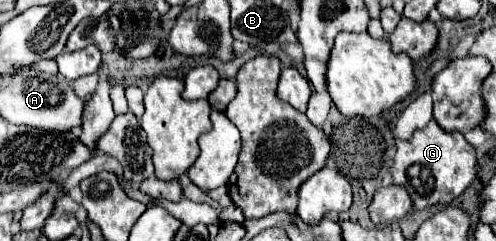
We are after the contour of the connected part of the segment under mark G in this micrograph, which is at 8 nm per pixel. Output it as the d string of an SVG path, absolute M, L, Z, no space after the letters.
M434 120L426 128L416 130L412 140L408 140L408 142L396 140L396 148L398 148L398 152L396 152L394 166L390 168L390 172L392 172L394 184L404 186L408 190L416 210L426 210L436 204L450 204L476 180L476 150L472 148L472 144L468 144L460 132L454 132L454 134L444 132Z

